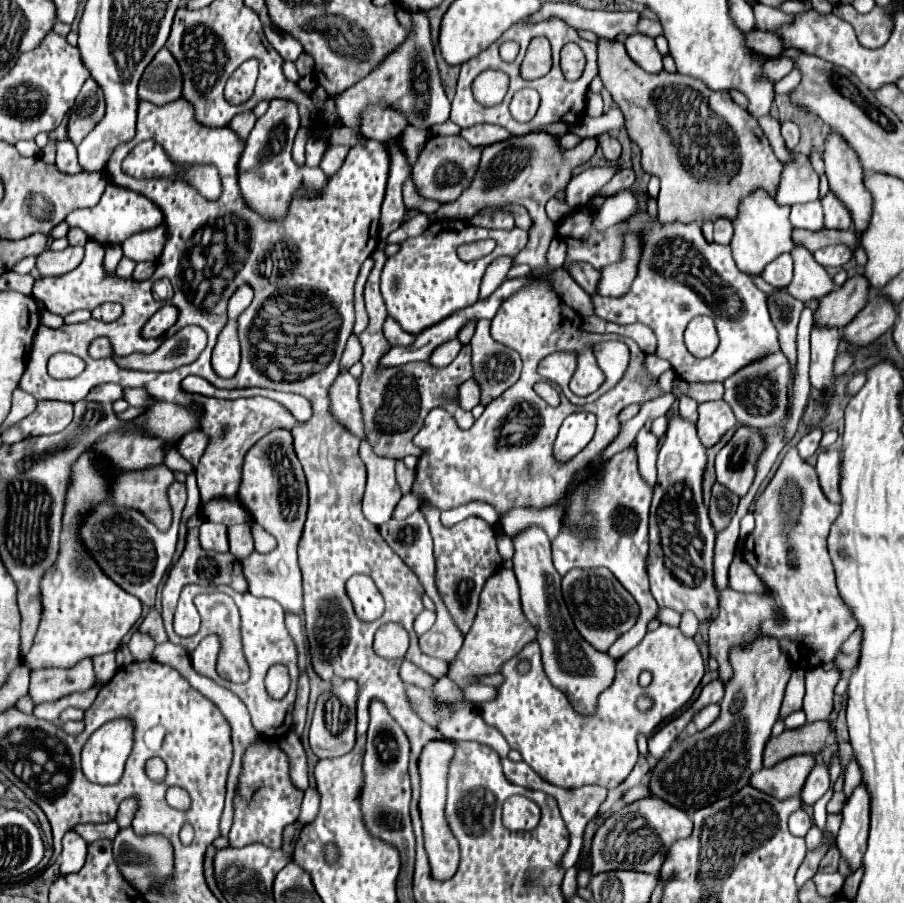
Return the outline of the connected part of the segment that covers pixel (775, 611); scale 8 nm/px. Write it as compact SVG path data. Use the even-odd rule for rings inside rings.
M789 448L773 480L755 502L755 510L753 510L755 530L743 542L743 558L755 568L755 572L771 592L769 594L735 594L735 592L723 590L719 594L719 612L709 626L709 654L719 662L721 680L729 680L731 676L731 666L727 660L729 648L733 644L743 644L745 640L755 638L757 632L775 636L781 642L781 648L791 658L791 662L801 662L801 668L831 662L833 656L837 654L837 648L853 634L857 624L853 624L853 618L849 616L849 608L845 608L845 602L837 592L833 564L827 552L829 526L837 518L837 512L839 512L839 504L833 504L825 498L825 494L819 488L815 468L809 466L797 454L797 448Z

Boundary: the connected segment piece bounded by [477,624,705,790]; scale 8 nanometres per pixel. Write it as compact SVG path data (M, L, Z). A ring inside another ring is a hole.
M661 624L655 632L647 632L635 648L617 660L615 680L599 694L595 712L579 714L569 698L549 684L541 666L539 644L537 640L531 640L517 656L501 666L505 682L497 688L497 696L489 702L477 704L477 710L489 726L505 736L511 750L517 750L547 782L561 788L601 784L611 790L629 776L637 762L637 736L651 736L659 724L687 706L703 674L705 664L695 640L683 636L679 628ZM519 658L531 662L527 674L515 672ZM643 670L653 674L651 684L645 688L639 684L639 674ZM641 696L647 696L653 702L645 712L637 708Z

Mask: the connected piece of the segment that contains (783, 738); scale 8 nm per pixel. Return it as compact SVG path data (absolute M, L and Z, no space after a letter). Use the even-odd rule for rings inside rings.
M819 720L813 724L805 724L795 730L785 730L781 736L771 738L763 752L763 766L769 768L793 754L811 752L819 754L825 748L827 738L833 734L833 726L829 720Z

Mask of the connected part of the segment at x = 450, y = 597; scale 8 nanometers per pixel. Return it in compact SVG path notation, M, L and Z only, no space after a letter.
M423 502L421 504L421 514L425 516L429 528L431 528L431 536L435 542L435 560L437 560L437 586L439 592L445 600L447 610L451 612L455 624L459 626L459 630L463 634L469 632L475 614L477 614L477 604L479 604L479 594L481 588L485 584L485 580L501 566L501 556L497 552L497 532L491 524L487 524L481 518L467 518L463 522L459 522L457 526L445 528L439 520L439 508Z

